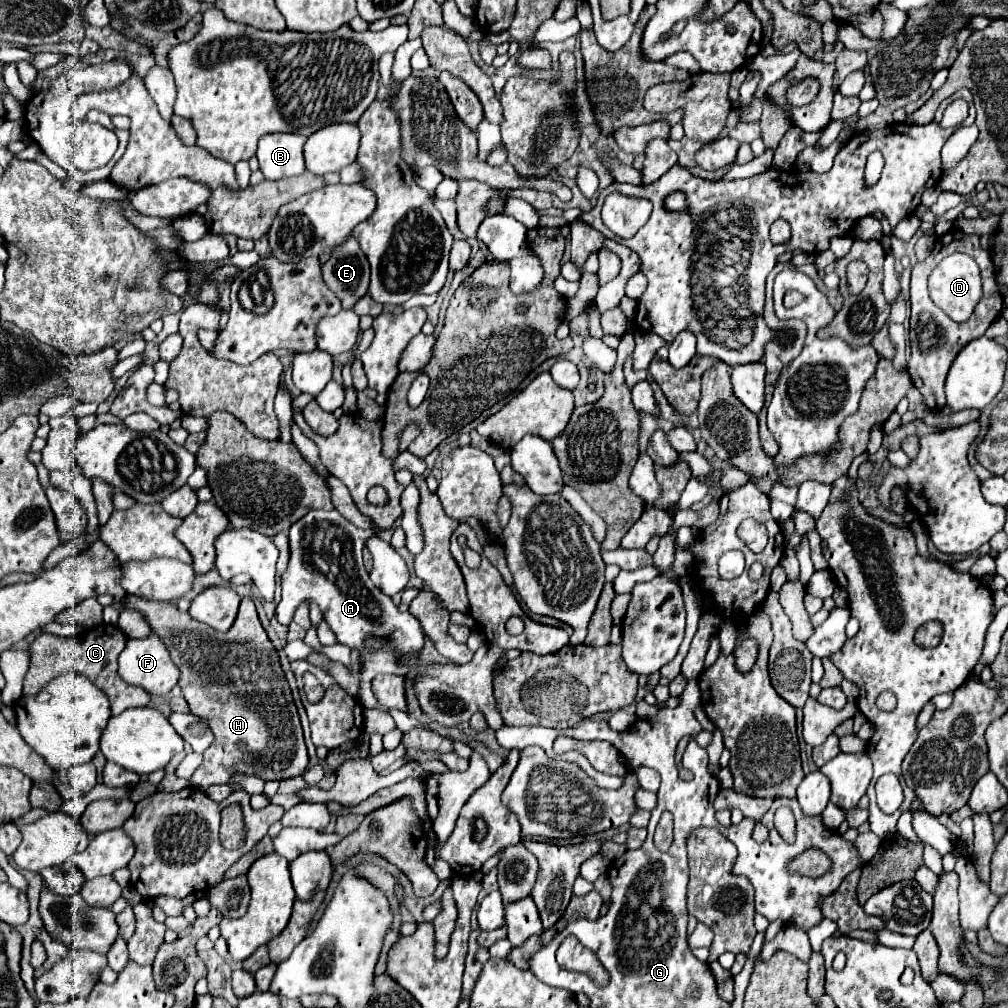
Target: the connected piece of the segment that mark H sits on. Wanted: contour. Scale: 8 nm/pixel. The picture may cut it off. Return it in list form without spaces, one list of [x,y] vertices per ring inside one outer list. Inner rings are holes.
[[[126,595],[124,599],[114,601],[114,605],[124,607],[124,609],[134,609],[148,621],[152,633],[156,633],[160,637],[160,641],[170,651],[172,661],[178,665],[178,669],[182,673],[178,685],[180,685],[182,695],[186,697],[186,701],[190,705],[190,711],[194,715],[202,717],[204,721],[208,721],[208,725],[214,733],[212,745],[204,751],[202,765],[190,777],[192,787],[196,787],[196,789],[202,787],[202,791],[206,791],[210,785],[226,783],[234,771],[240,771],[246,775],[256,775],[264,781],[268,781],[268,779],[280,781],[280,779],[302,775],[306,771],[308,753],[306,753],[306,745],[304,745],[304,737],[302,737],[298,711],[296,711],[296,705],[292,701],[292,693],[290,693],[290,687],[286,683],[286,677],[280,669],[278,653],[276,653],[274,645],[270,643],[266,631],[260,625],[254,601],[250,597],[242,599],[238,617],[226,633],[220,633],[220,631],[192,619],[188,613],[180,613],[176,609],[176,605],[172,605],[172,603],[148,601],[148,599],[140,599],[136,595]],[[228,643],[236,643],[238,647],[244,647],[236,659],[236,665],[230,669],[230,677],[228,677]],[[212,691],[222,691],[222,693],[212,697]],[[238,691],[254,691],[254,693],[250,693],[250,699],[248,699],[244,693],[238,693]]]

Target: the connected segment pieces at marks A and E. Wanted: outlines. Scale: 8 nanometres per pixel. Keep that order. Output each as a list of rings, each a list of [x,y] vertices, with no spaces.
[[[336,509],[332,511],[308,511],[308,515],[304,515],[300,521],[296,521],[290,527],[290,563],[286,573],[282,575],[282,601],[276,607],[276,617],[282,625],[290,625],[294,611],[302,605],[302,603],[316,603],[324,615],[324,621],[330,625],[330,629],[336,633],[338,643],[346,645],[346,647],[356,647],[362,653],[362,661],[364,661],[364,675],[360,679],[360,703],[364,705],[364,709],[376,709],[378,701],[370,689],[370,681],[374,679],[374,675],[382,673],[382,675],[400,675],[400,669],[396,667],[396,663],[392,663],[392,655],[386,653],[366,653],[362,651],[362,643],[366,635],[374,635],[374,637],[388,637],[392,649],[396,651],[404,651],[404,653],[418,653],[422,651],[424,645],[424,633],[422,627],[418,625],[420,621],[410,615],[410,613],[400,613],[398,607],[392,603],[392,599],[388,595],[384,595],[378,587],[374,587],[374,583],[368,577],[368,571],[362,563],[362,549],[366,545],[366,541],[376,535],[376,531],[372,529],[360,529],[356,525],[352,525],[346,517],[342,517]]]
[[[354,237],[338,245],[322,265],[324,283],[336,293],[344,309],[352,309],[368,293],[370,265]]]

